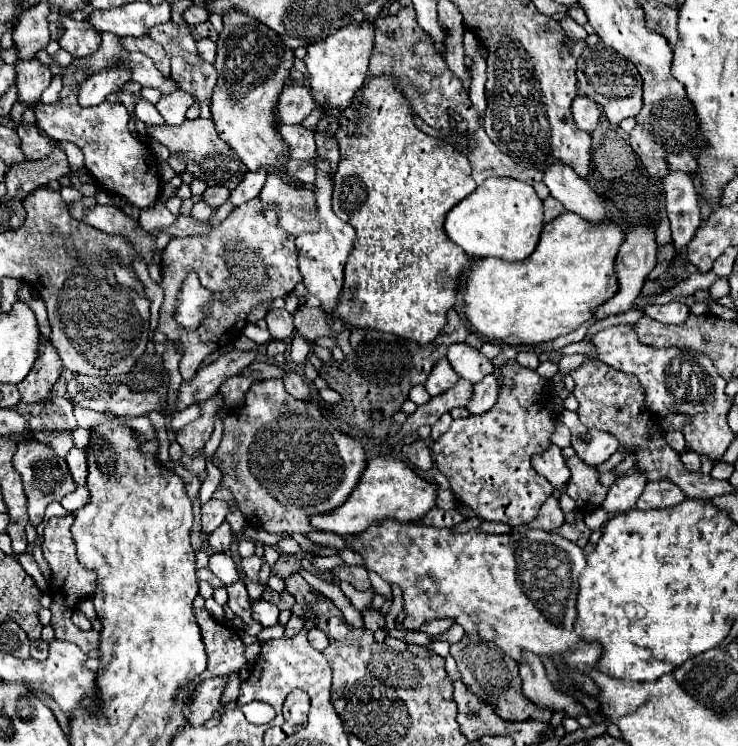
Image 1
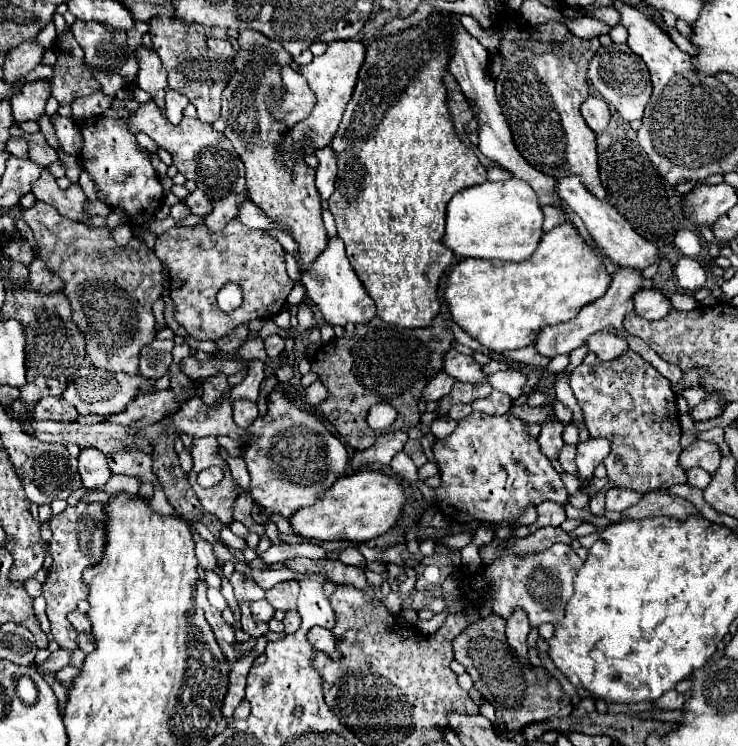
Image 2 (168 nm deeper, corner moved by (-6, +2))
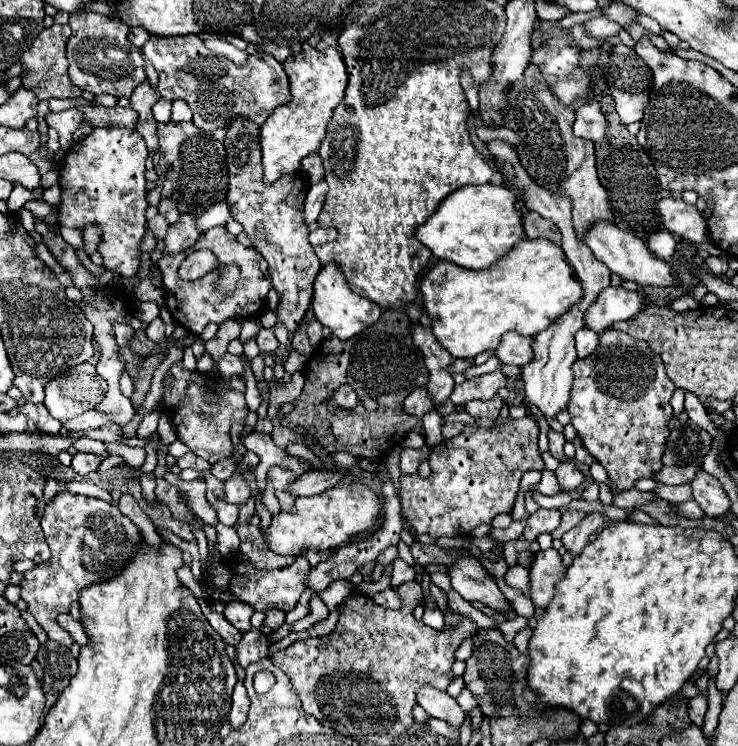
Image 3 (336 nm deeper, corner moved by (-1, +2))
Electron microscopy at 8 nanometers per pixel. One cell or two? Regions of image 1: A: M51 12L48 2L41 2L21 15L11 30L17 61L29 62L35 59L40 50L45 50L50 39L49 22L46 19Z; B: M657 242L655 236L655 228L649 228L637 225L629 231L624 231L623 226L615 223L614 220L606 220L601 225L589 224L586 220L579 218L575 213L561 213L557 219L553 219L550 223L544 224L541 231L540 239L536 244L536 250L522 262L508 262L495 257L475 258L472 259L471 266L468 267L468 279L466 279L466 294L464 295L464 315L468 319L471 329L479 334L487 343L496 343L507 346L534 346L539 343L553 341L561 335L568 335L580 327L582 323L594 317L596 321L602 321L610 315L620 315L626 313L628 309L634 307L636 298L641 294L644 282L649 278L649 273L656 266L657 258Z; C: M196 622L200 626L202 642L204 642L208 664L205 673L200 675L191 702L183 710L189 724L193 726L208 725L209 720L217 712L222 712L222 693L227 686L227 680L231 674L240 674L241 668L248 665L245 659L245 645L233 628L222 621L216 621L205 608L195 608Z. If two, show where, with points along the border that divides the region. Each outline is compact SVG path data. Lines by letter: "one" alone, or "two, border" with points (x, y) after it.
A: one
B: two, border (626, 231), (614, 260), (617, 289), (610, 298), (592, 311), (592, 317)
C: two, border (226, 680), (222, 676), (214, 676), (198, 682)

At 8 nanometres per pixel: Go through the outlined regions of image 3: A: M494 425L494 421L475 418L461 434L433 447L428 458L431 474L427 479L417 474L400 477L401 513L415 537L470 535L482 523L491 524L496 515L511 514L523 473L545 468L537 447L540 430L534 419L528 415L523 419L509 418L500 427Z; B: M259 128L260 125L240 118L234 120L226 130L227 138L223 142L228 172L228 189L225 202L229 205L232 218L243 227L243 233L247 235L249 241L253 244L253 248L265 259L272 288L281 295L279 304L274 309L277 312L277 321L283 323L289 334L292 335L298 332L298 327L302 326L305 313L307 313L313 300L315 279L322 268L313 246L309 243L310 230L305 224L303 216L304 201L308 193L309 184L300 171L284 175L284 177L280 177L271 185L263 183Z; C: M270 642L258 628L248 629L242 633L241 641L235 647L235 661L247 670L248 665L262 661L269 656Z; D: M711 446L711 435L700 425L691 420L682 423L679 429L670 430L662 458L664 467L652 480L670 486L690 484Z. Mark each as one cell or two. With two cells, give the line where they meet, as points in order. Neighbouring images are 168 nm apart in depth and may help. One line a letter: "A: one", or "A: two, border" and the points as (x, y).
A: one
B: one
C: one
D: two, border (664, 466), (691, 464), (699, 468)

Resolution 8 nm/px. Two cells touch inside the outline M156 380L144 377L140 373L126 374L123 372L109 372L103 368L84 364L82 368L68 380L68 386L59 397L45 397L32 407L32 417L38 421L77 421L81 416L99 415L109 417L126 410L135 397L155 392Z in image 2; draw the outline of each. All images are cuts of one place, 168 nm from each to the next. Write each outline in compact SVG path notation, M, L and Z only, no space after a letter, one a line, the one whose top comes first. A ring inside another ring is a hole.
M84 364L82 368L68 380L68 386L61 393L67 403L74 405L79 416L99 415L109 417L126 410L135 397L155 392L156 380L144 377L140 373L126 374L123 372L109 372L103 368Z
M45 397L32 407L32 417L38 421L77 421L80 416L74 408L74 405L59 397Z

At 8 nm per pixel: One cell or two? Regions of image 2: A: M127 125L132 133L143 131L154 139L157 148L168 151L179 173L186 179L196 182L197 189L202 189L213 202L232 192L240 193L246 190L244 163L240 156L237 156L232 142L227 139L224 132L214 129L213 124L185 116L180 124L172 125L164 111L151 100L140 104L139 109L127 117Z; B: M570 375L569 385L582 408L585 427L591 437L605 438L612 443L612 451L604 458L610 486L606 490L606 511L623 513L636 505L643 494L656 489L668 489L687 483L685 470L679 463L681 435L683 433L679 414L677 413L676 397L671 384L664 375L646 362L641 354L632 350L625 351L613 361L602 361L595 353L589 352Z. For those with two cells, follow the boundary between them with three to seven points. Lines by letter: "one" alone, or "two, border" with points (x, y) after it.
A: one
B: two, border (610, 485), (629, 487), (634, 491), (643, 493)

